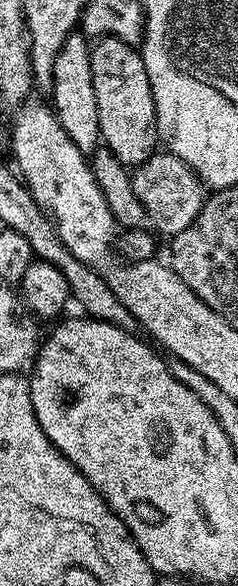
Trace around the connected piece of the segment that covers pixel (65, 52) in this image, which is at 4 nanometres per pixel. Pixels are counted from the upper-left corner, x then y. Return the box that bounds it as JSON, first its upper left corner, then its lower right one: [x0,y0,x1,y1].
[50,31,101,155]

